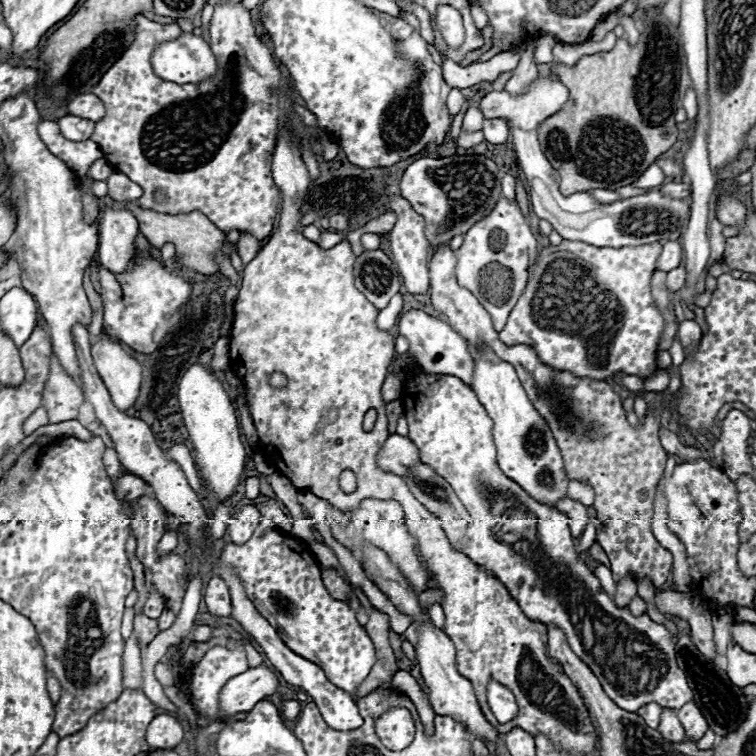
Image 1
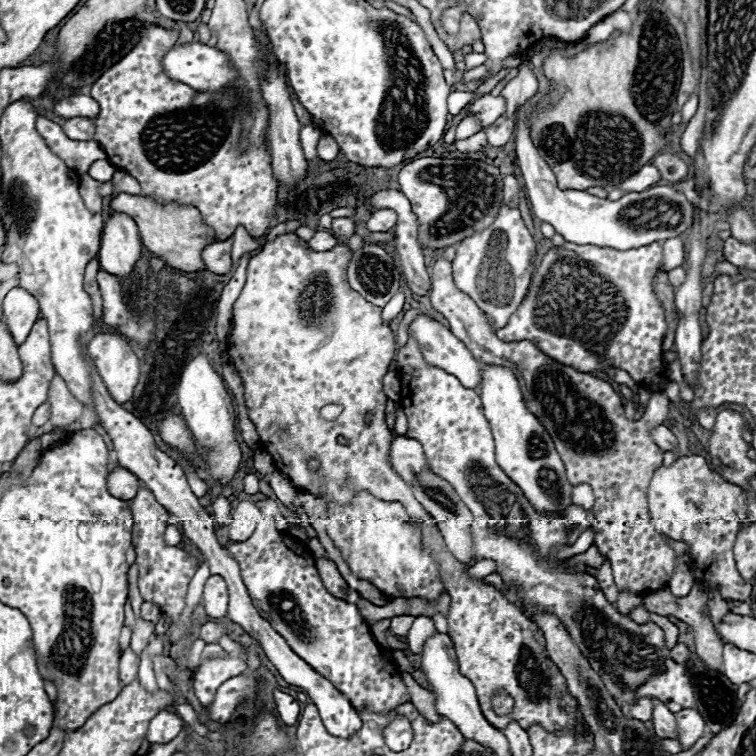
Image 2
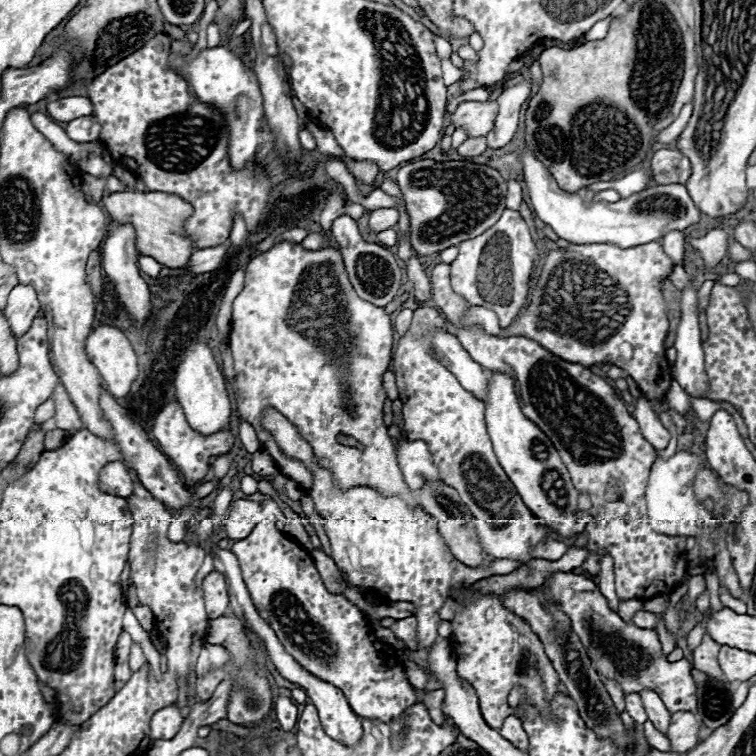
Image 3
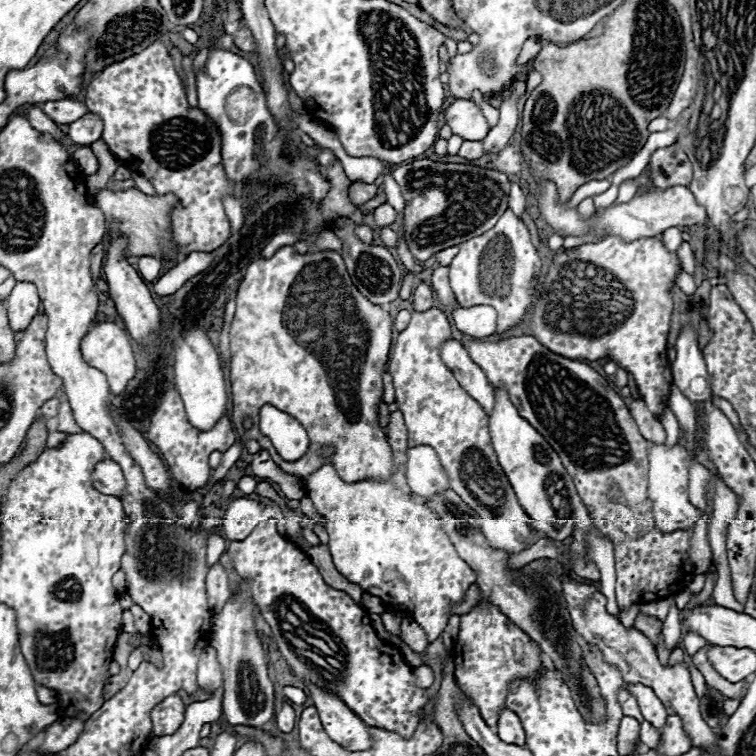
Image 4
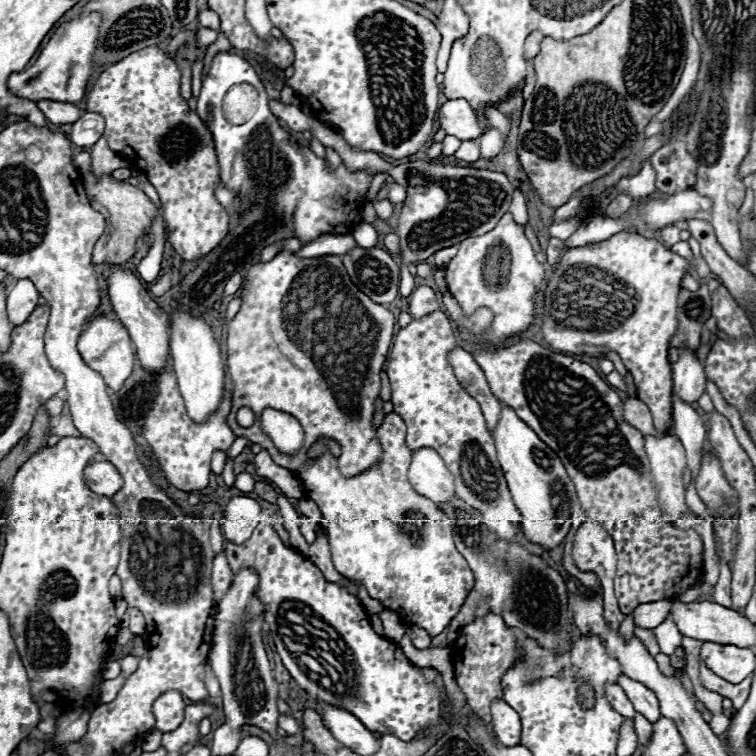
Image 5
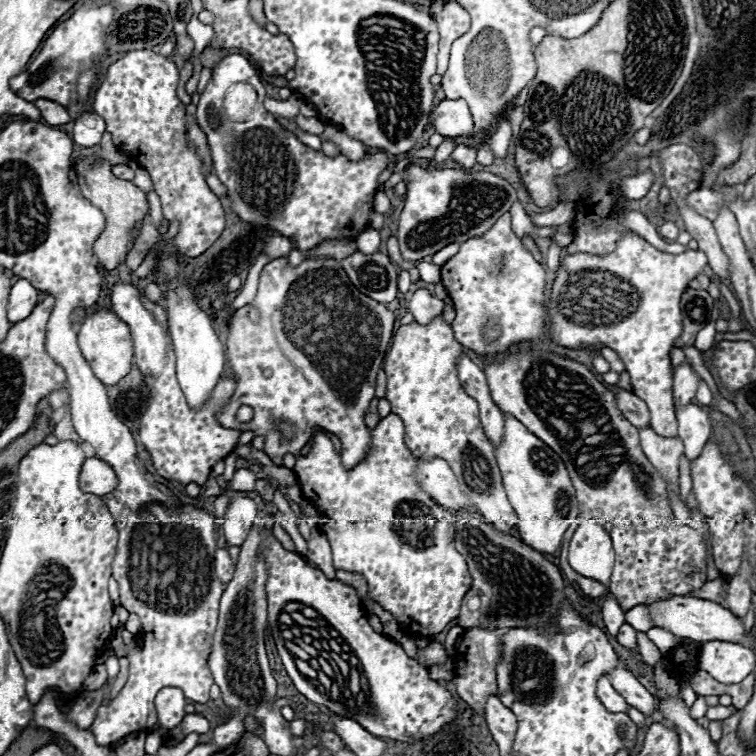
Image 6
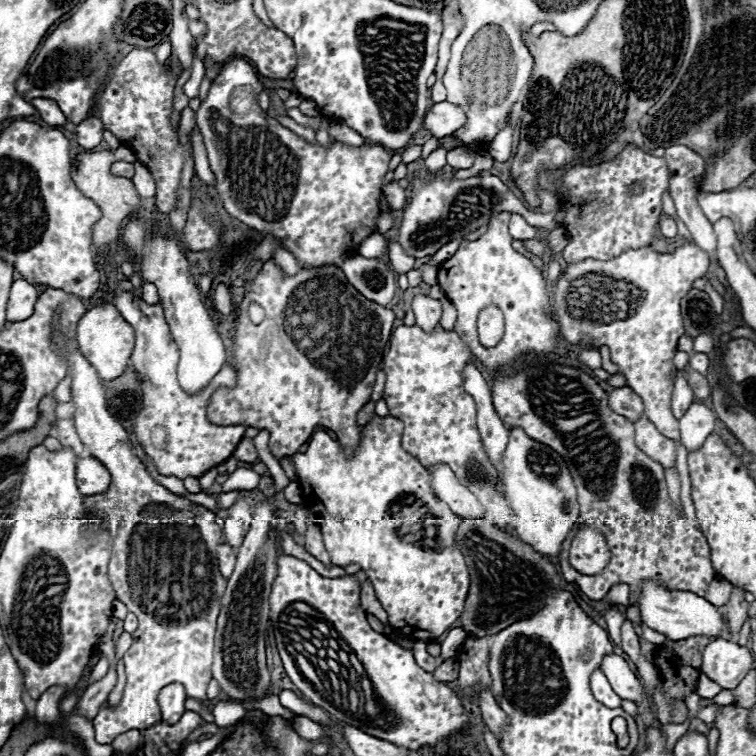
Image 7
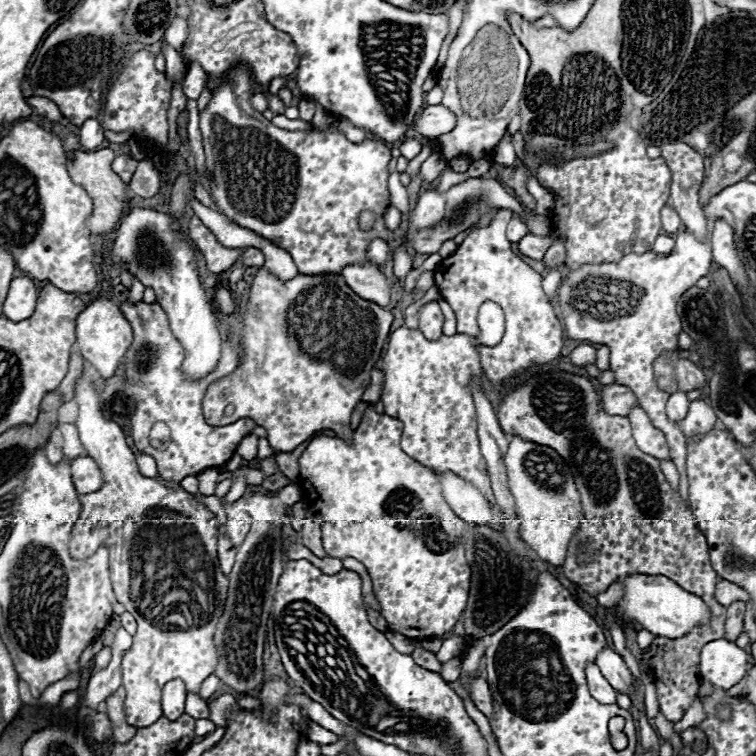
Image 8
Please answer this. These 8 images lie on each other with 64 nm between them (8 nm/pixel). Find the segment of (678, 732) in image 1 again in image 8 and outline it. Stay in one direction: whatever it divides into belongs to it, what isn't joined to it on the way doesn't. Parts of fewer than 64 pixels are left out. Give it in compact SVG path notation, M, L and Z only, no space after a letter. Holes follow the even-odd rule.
M604 648L596 658L596 666L602 670L604 678L610 682L610 686L616 692L632 696L632 692L634 692L634 676L628 670L628 666L624 664L624 658L620 654L616 654L610 648Z

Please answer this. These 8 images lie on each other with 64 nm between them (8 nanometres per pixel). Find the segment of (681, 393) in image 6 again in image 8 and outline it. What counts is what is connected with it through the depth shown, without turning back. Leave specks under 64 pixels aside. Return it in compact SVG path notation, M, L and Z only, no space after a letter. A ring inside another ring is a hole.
M678 390L678 392L670 394L668 404L666 404L668 418L672 418L672 422L680 422L684 418L684 414L688 412L688 402L690 402L690 398L686 396L684 390Z

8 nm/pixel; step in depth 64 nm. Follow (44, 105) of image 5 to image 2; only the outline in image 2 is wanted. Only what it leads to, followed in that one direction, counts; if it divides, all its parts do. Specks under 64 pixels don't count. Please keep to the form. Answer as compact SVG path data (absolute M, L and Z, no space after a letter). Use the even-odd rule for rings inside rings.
M68 96L54 106L54 112L62 118L96 118L100 106L92 96Z

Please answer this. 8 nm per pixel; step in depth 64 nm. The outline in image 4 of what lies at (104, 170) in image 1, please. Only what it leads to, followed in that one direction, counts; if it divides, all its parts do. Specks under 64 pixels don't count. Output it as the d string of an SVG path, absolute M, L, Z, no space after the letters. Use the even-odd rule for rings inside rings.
M81 146L79 151L79 159L76 160L77 166L85 175L92 175L98 171L99 163L96 156L88 146Z

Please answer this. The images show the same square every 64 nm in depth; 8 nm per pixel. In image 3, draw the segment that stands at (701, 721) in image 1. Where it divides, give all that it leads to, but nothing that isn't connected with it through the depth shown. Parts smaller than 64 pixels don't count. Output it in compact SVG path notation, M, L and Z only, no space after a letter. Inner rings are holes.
M676 712L672 714L672 722L668 728L668 738L672 742L672 752L688 752L698 744L700 722L692 712Z

